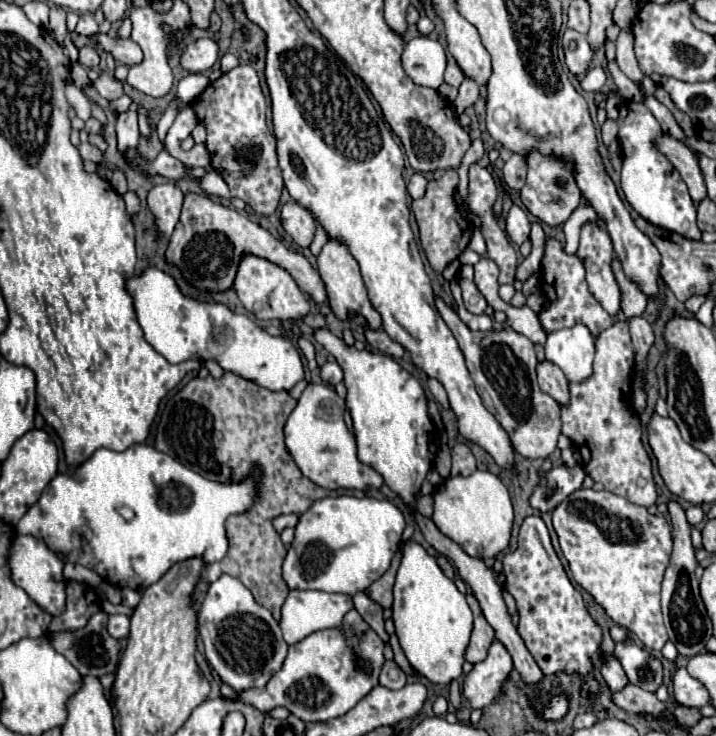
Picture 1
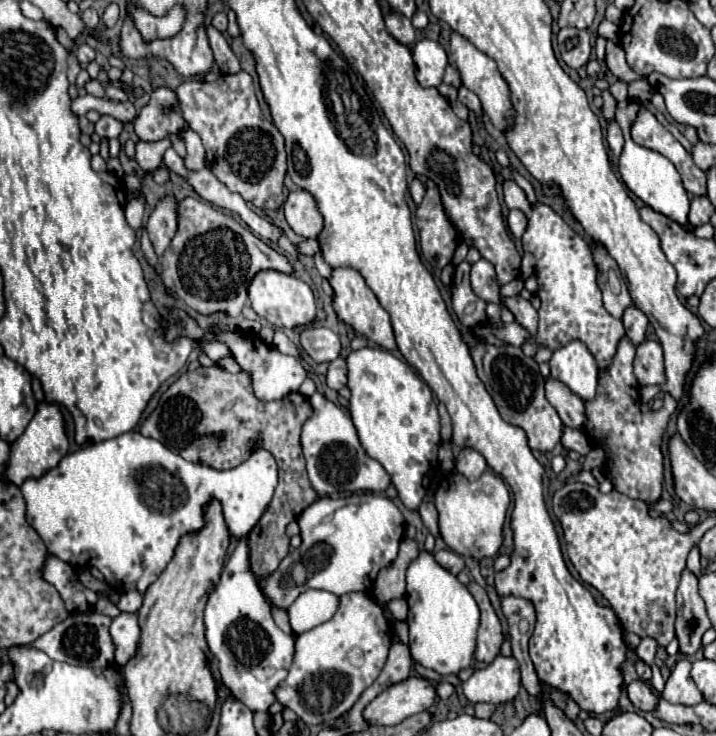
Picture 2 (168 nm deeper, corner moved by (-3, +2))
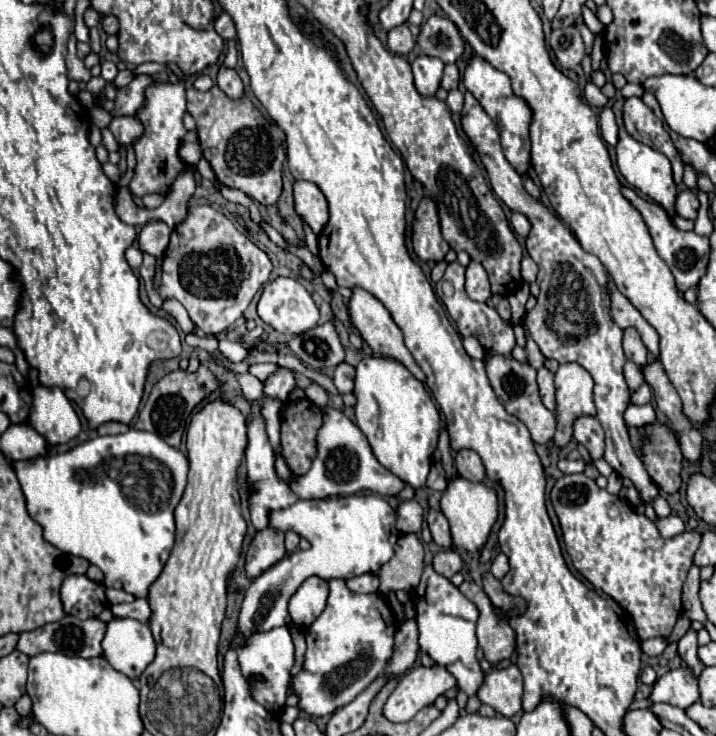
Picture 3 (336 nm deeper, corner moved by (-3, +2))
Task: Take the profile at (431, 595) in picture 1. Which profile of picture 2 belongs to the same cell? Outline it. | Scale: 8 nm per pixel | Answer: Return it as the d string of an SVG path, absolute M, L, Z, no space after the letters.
M420 551L418 559L414 559L406 571L406 603L412 659L440 675L456 675L470 667L480 623L478 605L470 591L452 573L438 565L428 551Z

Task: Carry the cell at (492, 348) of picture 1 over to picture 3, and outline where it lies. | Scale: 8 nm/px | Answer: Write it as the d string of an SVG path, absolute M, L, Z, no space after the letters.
M492 357L486 363L486 371L488 371L488 379L490 385L498 397L498 401L504 405L504 409L518 417L530 431L534 443L550 443L554 431L556 431L556 417L550 409L544 407L540 395L538 395L538 385L536 385L536 369L524 363L518 363L516 359L506 359L506 357Z

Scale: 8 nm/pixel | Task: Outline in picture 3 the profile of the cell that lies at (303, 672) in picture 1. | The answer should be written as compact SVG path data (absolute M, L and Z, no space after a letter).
M328 579L330 595L322 615L306 629L306 661L304 669L292 677L290 687L300 695L300 709L308 715L330 715L350 703L364 691L378 675L384 673L386 663L394 651L396 619L378 593L352 593L342 579Z

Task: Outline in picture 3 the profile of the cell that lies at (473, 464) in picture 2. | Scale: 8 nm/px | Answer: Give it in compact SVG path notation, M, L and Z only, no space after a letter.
M458 451L456 455L456 469L458 469L458 475L468 479L468 481L482 481L484 479L484 465L482 465L482 459L474 453L474 451Z

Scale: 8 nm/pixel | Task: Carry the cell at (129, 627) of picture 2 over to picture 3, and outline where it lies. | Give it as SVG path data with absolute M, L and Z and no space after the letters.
M112 619L102 639L106 661L132 681L154 661L156 643L148 625L136 619Z

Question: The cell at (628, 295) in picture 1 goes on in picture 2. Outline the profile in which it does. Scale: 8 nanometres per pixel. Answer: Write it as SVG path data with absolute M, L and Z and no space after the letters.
M630 305L626 311L624 311L624 329L626 329L626 335L632 339L634 345L642 343L644 337L646 337L646 325L648 325L648 317L636 307L636 305Z

